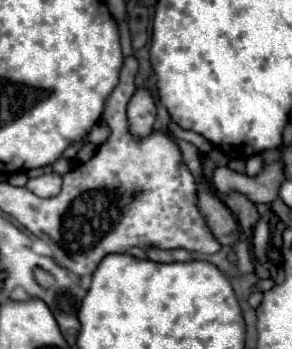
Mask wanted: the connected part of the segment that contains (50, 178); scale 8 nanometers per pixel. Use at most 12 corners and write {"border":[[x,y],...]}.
{"border":[[44,173],[26,183],[38,197],[60,193],[62,175]]}

